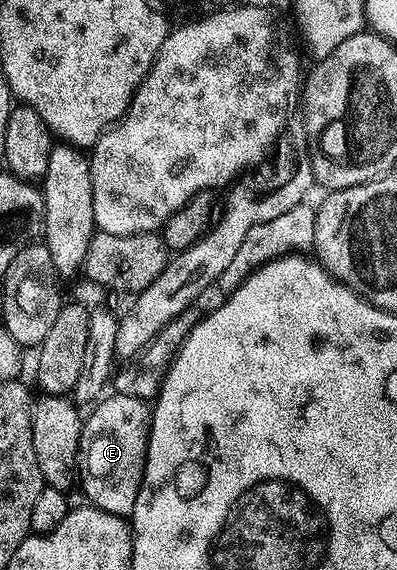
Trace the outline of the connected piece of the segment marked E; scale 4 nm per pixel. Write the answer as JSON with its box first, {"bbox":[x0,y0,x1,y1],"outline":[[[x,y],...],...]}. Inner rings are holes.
{"bbox":[76,394,151,518],"outline":[[[117,394],[107,395],[89,409],[80,434],[76,465],[76,480],[79,485],[82,483],[87,505],[123,518],[133,517],[144,478],[151,415],[147,401]]]}

